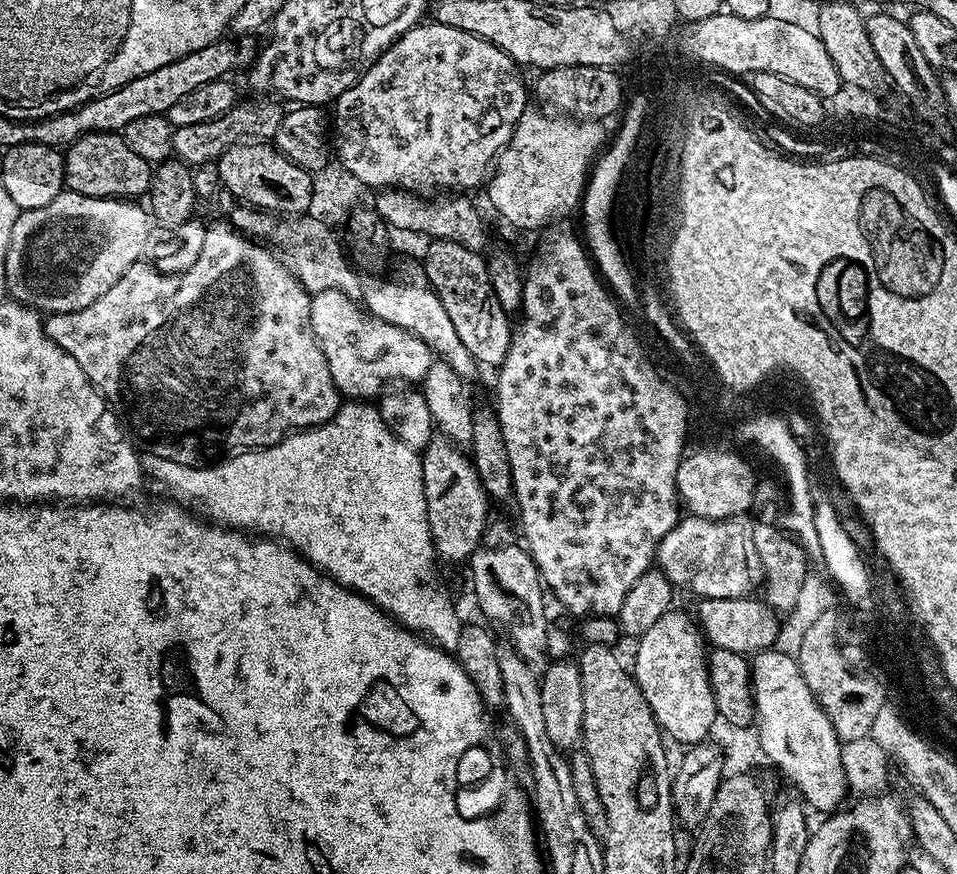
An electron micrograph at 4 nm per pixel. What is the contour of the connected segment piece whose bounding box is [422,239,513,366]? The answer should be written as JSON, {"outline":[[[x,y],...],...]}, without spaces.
{"outline":[[[433,239],[428,245],[422,257],[424,272],[446,314],[450,314],[450,322],[454,322],[454,330],[458,330],[462,346],[470,350],[477,365],[500,365],[508,353],[513,331],[508,328],[510,316],[502,310],[491,289],[485,257],[454,241]]]}

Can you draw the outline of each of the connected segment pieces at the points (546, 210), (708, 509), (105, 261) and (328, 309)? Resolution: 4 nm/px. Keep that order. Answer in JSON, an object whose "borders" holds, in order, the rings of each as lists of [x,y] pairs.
{"borders":[[[[525,107],[486,184],[491,206],[520,230],[536,230],[579,207],[592,163],[605,143],[601,121],[552,116]]],[[[712,446],[701,447],[704,448],[701,450],[701,452],[696,452],[693,454],[693,456],[691,456],[691,454],[685,455],[683,459],[681,459],[680,465],[678,466],[678,470],[676,471],[676,494],[679,503],[683,505],[683,507],[687,509],[687,511],[691,513],[691,515],[701,516],[703,519],[724,520],[730,518],[731,516],[738,516],[747,513],[749,511],[747,508],[748,507],[752,508],[754,504],[753,496],[755,494],[756,485],[758,481],[757,474],[755,475],[754,473],[752,473],[751,466],[748,465],[747,462],[744,461],[743,458],[740,457],[738,453],[727,452],[727,450],[724,448],[708,448],[708,447]]],[[[65,190],[54,198],[54,202],[46,202],[46,206],[23,209],[16,217],[14,230],[10,230],[10,246],[2,266],[7,295],[41,314],[82,310],[82,306],[90,306],[90,302],[102,298],[102,294],[106,294],[106,290],[110,290],[110,286],[114,286],[114,282],[118,282],[149,247],[150,216],[136,204],[139,203],[128,198],[98,198]]],[[[327,288],[321,292],[315,293],[312,296],[312,301],[310,302],[310,326],[312,327],[312,333],[316,339],[316,344],[322,350],[322,354],[326,358],[326,366],[330,368],[330,378],[334,382],[334,386],[339,388],[341,397],[344,398],[372,398],[368,396],[373,396],[373,398],[379,397],[381,395],[383,386],[387,380],[416,380],[416,382],[422,382],[426,378],[426,374],[430,370],[430,366],[434,363],[434,354],[428,349],[426,344],[422,342],[422,338],[418,338],[414,334],[410,334],[406,330],[402,330],[398,326],[393,324],[387,324],[385,320],[380,320],[376,316],[369,314],[359,303],[356,304],[351,295],[347,292],[340,292],[336,288]]]]}

